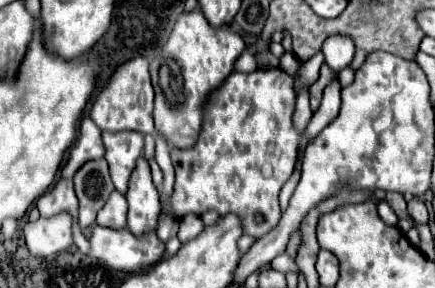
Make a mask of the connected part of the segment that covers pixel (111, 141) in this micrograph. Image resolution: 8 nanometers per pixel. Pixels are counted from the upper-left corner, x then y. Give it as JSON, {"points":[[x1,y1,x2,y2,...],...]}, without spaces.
{"points":[[103,131,103,143,107,149,105,159,109,163,115,189,119,193,125,193,129,175,135,169,135,161,143,153,143,135,137,131,135,133,133,131,119,131,119,133]]}

